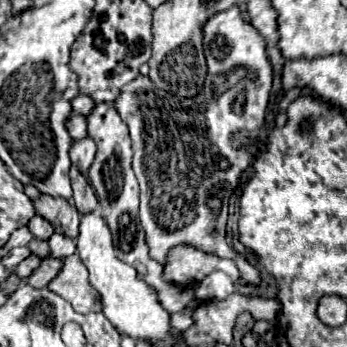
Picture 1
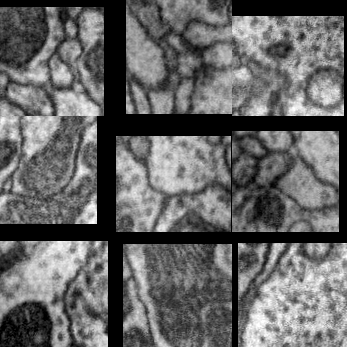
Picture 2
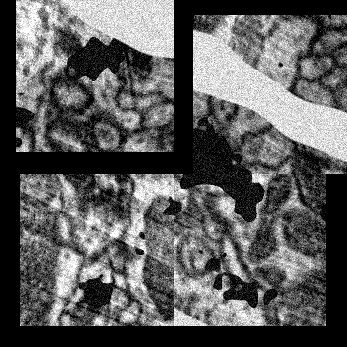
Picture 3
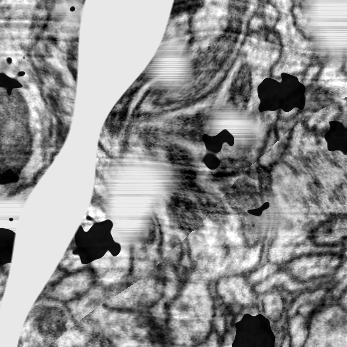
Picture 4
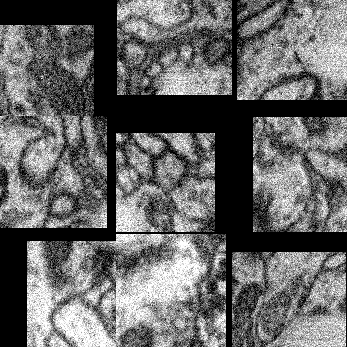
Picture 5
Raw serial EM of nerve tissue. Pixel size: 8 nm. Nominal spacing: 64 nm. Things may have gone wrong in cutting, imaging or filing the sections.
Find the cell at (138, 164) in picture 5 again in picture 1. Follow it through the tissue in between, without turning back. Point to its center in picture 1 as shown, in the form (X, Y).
(40, 249)

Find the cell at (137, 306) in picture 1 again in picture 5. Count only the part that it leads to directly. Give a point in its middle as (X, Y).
(85, 330)

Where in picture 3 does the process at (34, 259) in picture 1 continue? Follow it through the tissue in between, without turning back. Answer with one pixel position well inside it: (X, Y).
(346, 99)

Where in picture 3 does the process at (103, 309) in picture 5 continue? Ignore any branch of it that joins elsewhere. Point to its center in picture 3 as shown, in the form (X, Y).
(117, 300)

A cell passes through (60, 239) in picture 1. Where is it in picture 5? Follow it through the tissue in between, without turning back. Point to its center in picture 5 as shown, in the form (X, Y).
(143, 137)

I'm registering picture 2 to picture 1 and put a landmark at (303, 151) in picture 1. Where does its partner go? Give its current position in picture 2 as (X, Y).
(316, 269)

